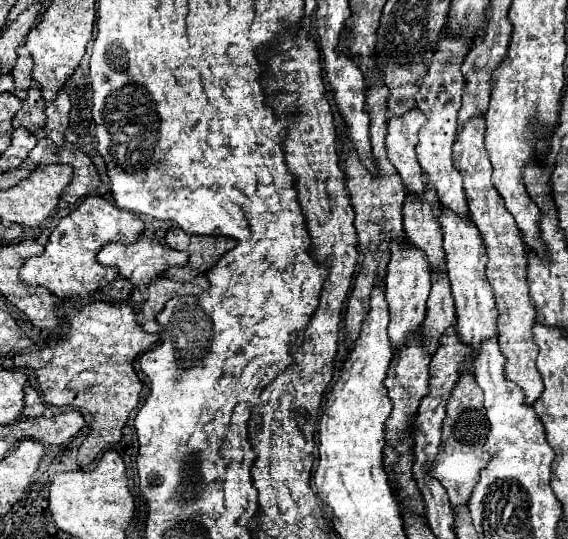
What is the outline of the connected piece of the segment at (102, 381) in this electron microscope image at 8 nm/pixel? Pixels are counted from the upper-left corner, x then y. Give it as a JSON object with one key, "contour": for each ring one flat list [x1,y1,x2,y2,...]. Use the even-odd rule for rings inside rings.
{"contour":[[91,302,69,316,67,330,63,330,57,346,45,346,45,372,37,372,37,384,45,402,53,406,73,406,93,416,91,432,79,448,79,462,83,466,91,466,105,448,121,440,123,426,137,408,143,388,133,362,157,340,159,334,147,334,137,324,133,306],[71,386,87,388,73,390]]}

